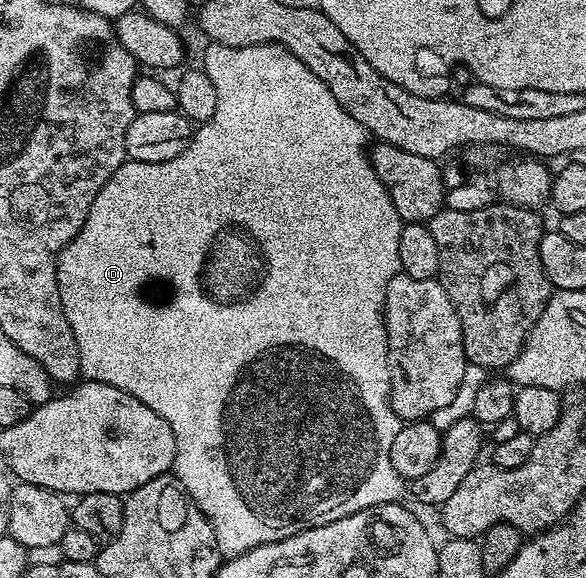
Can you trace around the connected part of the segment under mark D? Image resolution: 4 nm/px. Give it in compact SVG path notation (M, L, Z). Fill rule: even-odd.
M210 43L210 44L207 44L207 46L208 46L208 47L207 47L207 49L206 49L206 54L204 54L204 55L203 55L203 57L202 57L202 61L203 61L203 62L202 62L202 61L201 61L201 64L202 64L202 65L203 65L203 66L204 66L204 68L205 68L205 71L206 71L206 74L207 74L207 75L208 75L208 79L212 79L212 83L213 83L213 84L214 84L214 86L216 86L216 115L212 115L212 119L208 119L208 120L207 120L207 121L203 121L203 122L201 122L201 124L199 124L199 125L198 125L198 126L197 126L197 128L195 128L195 129L194 129L194 130L193 130L193 137L192 137L192 138L191 138L191 139L190 139L190 143L189 143L189 145L188 145L188 146L187 146L187 148L186 148L186 149L185 149L185 150L184 150L184 152L183 152L183 153L182 153L182 154L180 154L180 155L176 155L176 157L175 157L175 158L174 158L174 159L168 159L168 161L167 161L167 162L138 162L138 161L134 161L134 160L129 160L129 159L127 159L127 160L125 160L125 161L123 161L123 163L122 163L122 166L121 166L121 167L120 167L120 168L118 168L118 169L117 169L117 170L116 170L116 172L114 172L114 174L113 174L113 175L112 175L112 179L111 179L111 180L110 180L110 181L109 181L109 182L108 182L108 184L107 184L107 185L106 185L106 186L104 186L104 188L102 188L102 190L101 190L101 191L100 191L100 195L96 195L96 199L95 199L95 200L94 200L94 202L93 202L93 203L92 203L92 207L91 207L91 208L90 208L90 210L89 210L89 211L88 211L88 219L84 219L84 227L80 227L80 231L79 231L79 232L78 232L78 234L76 234L76 236L75 236L75 237L74 237L74 238L72 238L72 239L71 239L71 241L69 241L69 242L68 242L68 244L67 244L67 245L65 245L65 247L63 247L63 249L62 249L62 252L61 252L61 253L59 253L59 254L57 254L57 258L58 258L58 286L59 286L59 287L60 287L60 303L61 303L61 304L62 304L62 306L63 306L63 307L64 307L64 315L65 315L65 316L66 316L66 318L67 318L67 319L68 319L68 323L69 323L69 324L70 324L70 326L71 326L71 327L72 327L72 335L76 335L76 347L80 347L80 367L81 367L81 368L82 368L82 372L81 372L81 376L82 376L82 377L83 377L83 378L85 378L85 380L87 380L87 381L103 381L103 382L104 382L104 383L108 383L108 384L109 384L109 385L111 385L111 386L112 386L112 387L120 387L120 391L128 391L128 395L132 395L132 396L133 396L133 397L135 397L135 398L136 398L136 399L140 399L140 403L144 403L144 407L152 407L152 411L156 411L156 415L160 415L160 416L161 416L161 417L162 417L162 418L163 418L163 419L164 419L164 423L168 423L168 427L172 427L172 435L173 435L173 436L174 436L174 438L175 438L175 439L176 439L176 459L175 459L175 460L174 460L174 468L173 468L173 470L172 470L172 473L173 473L173 476L175 476L175 477L177 477L177 478L178 478L178 481L179 481L179 482L180 482L180 483L181 483L181 484L182 484L182 486L183 486L183 487L184 487L184 491L185 491L185 492L186 492L186 494L188 494L188 495L189 495L189 497L190 497L190 498L191 498L191 499L193 499L193 501L194 501L194 502L195 502L195 503L196 503L196 507L200 507L200 511L201 511L201 512L202 512L202 514L204 514L204 516L205 516L205 517L207 517L207 518L208 518L208 519L209 519L209 521L210 521L210 522L211 522L211 523L212 523L212 531L213 531L213 532L214 532L214 534L215 534L215 535L216 535L216 543L217 543L217 544L218 544L218 549L219 549L219 550L220 550L220 552L221 552L221 553L222 553L222 556L223 556L223 558L226 558L226 559L229 559L229 558L232 558L232 557L239 557L239 556L240 556L240 554L242 554L242 553L247 553L247 552L248 552L248 551L252 551L252 550L253 550L253 549L255 549L255 548L256 548L256 547L260 547L260 546L261 546L261 545L263 545L263 544L264 544L264 543L276 543L276 542L277 542L277 541L279 541L279 540L280 540L280 539L288 539L288 538L289 538L289 537L291 537L291 536L292 536L292 535L296 535L296 534L297 534L297 533L299 533L299 532L300 532L300 531L304 531L304 530L305 530L305 529L311 529L311 528L312 528L312 527L324 527L324 523L336 523L336 519L344 519L344 515L356 515L356 511L364 511L364 510L365 510L365 509L367 509L367 508L368 508L368 507L372 507L372 506L373 506L373 505L392 505L392 504L395 504L395 503L398 503L398 502L401 502L401 501L402 501L402 500L403 500L403 498L402 498L402 489L403 489L403 493L404 493L404 478L403 478L403 476L402 476L402 474L401 474L401 473L399 473L399 471L398 471L398 466L396 466L396 465L394 465L394 464L393 464L393 463L392 463L392 459L391 459L391 458L390 458L390 452L391 452L391 451L392 451L392 439L396 439L396 431L397 431L397 430L398 430L398 429L399 429L399 428L400 428L400 422L399 422L399 419L398 419L398 416L396 416L396 415L395 415L395 413L394 413L394 412L393 412L393 411L392 411L392 407L391 407L391 406L390 406L390 360L389 360L389 359L388 359L388 347L387 347L387 346L386 346L386 314L385 314L385 311L386 311L386 285L387 285L387 284L388 284L388 282L389 282L389 281L391 281L391 279L393 279L393 278L394 278L394 277L396 277L396 276L399 276L399 273L400 273L400 231L401 231L401 230L402 230L402 227L403 227L403 224L404 224L404 222L403 222L403 219L402 219L402 216L401 216L401 215L399 215L399 214L398 214L398 212L397 212L397 211L396 211L396 207L392 207L392 199L391 199L391 198L390 198L390 196L389 196L389 195L388 195L388 191L387 191L387 190L386 190L386 188L385 188L385 187L384 187L384 183L380 183L380 179L379 179L379 178L378 178L378 176L377 176L377 175L376 175L376 171L375 171L375 170L374 170L374 168L373 168L373 167L372 167L372 163L371 163L371 162L370 162L370 155L369 155L369 152L368 152L368 144L367 144L367 145L366 145L366 141L367 141L367 142L368 142L368 134L367 134L367 131L366 131L366 129L365 129L365 127L363 127L363 126L362 126L362 125L361 125L361 124L360 124L360 123L356 123L356 119L352 119L352 115L348 115L348 111L344 111L344 107L340 107L340 103L336 103L336 95L332 95L332 91L328 91L328 87L324 87L324 83L320 83L320 79L316 79L316 75L312 75L312 71L308 71L308 67L304 67L304 63L300 63L300 59L296 59L296 55L292 55L292 51L288 51L288 50L287 50L287 49L286 49L286 46L285 46L285 45L279 45L279 44L277 44L277 45L253 45L253 46L252 46L252 47L224 47L224 46L223 46L223 45L216 45L216 44L213 44L213 43ZM235 227L241 227L241 228L242 228L242 229L243 229L243 230L245 230L245 232L246 232L246 233L247 233L247 234L249 234L249 236L250 236L250 237L251 237L251 238L252 238L252 240L253 240L253 242L254 242L254 244L255 244L255 246L257 246L257 248L258 248L258 249L259 249L259 250L260 250L260 257L261 257L261 260L262 260L262 261L263 261L263 262L264 262L264 272L263 272L263 273L262 273L262 274L261 274L261 277L260 277L260 280L259 280L259 282L258 282L258 284L257 284L257 286L256 286L256 288L255 288L255 289L254 289L254 290L253 290L253 292L251 292L251 293L250 293L250 294L249 294L249 296L247 296L247 297L246 297L246 298L245 298L245 299L239 299L239 300L236 300L236 301L227 301L227 302L225 302L225 303L223 303L223 302L221 302L221 301L219 301L219 300L217 300L217 299L215 299L215 298L213 298L213 297L211 297L211 296L210 296L210 294L209 294L209 292L207 292L207 290L206 290L206 289L205 289L205 288L204 288L204 270L205 270L205 267L206 267L206 263L207 263L207 260L208 260L208 258L209 258L209 255L210 255L210 250L211 250L211 249L213 249L213 248L214 248L214 246L215 246L215 244L216 244L216 242L217 242L217 240L218 240L218 238L219 238L219 236L220 236L220 231L230 231L230 230L233 230L233 229L234 229L234 228L235 228Z

